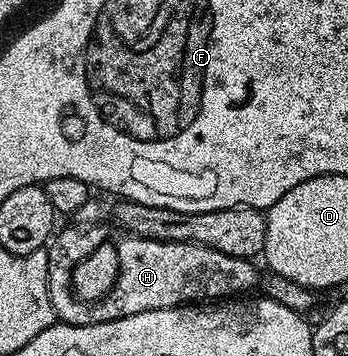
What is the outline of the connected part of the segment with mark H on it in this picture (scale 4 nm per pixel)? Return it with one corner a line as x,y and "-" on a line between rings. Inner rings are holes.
66,226
46,246
50,304
54,304
57,319
65,326
102,324
110,320
122,320
138,312
204,304
209,300
228,300
255,291
252,290
256,286
256,270
252,267
255,265
247,258
218,252
213,246
204,246
201,242
163,242
157,238
140,238
137,234
129,233
124,236
128,238
115,243
120,261
115,286
100,301
80,301
70,292
68,254
83,256
91,253
94,247
92,237
98,234
98,230
97,227

